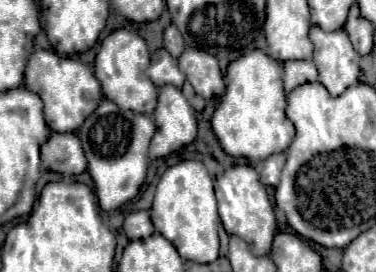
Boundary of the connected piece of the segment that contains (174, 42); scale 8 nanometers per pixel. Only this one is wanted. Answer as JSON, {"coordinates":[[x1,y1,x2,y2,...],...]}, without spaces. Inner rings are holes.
{"coordinates":[[171,24,165,28,165,34,163,34,163,44,165,44,165,50,177,58,181,52,183,52,183,40,181,40,181,34,177,32,177,28]]}

